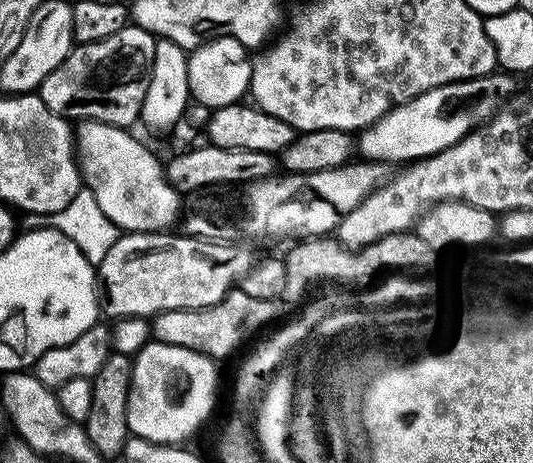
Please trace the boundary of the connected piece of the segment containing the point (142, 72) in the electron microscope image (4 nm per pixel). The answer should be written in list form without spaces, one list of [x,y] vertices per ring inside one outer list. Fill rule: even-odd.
[[[137,26],[121,28],[116,34],[104,38],[100,42],[91,44],[78,44],[62,64],[56,64],[52,74],[44,78],[40,89],[40,95],[44,106],[56,114],[61,113],[62,108],[71,108],[79,112],[79,117],[92,120],[103,120],[105,124],[115,124],[117,128],[129,129],[130,124],[138,124],[139,104],[148,90],[150,75],[152,74],[154,60],[154,45],[156,37],[151,32],[145,32]]]

